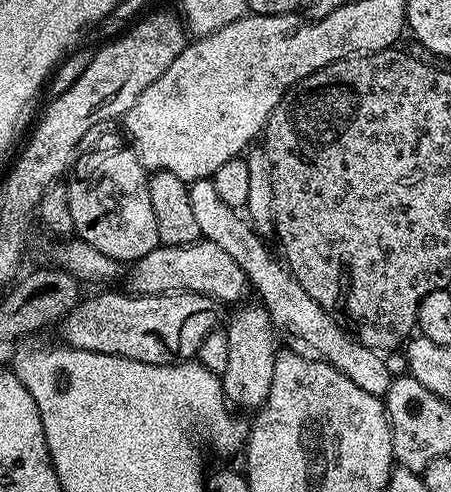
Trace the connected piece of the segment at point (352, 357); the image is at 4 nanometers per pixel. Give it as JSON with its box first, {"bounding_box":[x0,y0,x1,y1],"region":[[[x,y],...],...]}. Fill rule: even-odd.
{"bounding_box":[188,180,393,398],"region":[[[212,180],[191,182],[188,194],[201,238],[210,243],[218,243],[218,247],[222,247],[222,251],[226,251],[226,255],[230,255],[230,259],[234,259],[234,263],[242,267],[242,271],[248,277],[249,286],[260,292],[259,300],[270,315],[272,328],[282,338],[283,344],[285,341],[288,344],[285,346],[293,353],[329,361],[335,369],[342,371],[342,375],[358,383],[362,391],[370,391],[370,395],[383,398],[393,379],[392,373],[387,370],[385,358],[377,350],[356,340],[322,306],[314,303],[310,295],[306,295],[302,283],[298,283],[296,276],[281,258],[279,261],[264,246],[267,245],[265,240],[251,224],[237,210],[222,203]]]}

